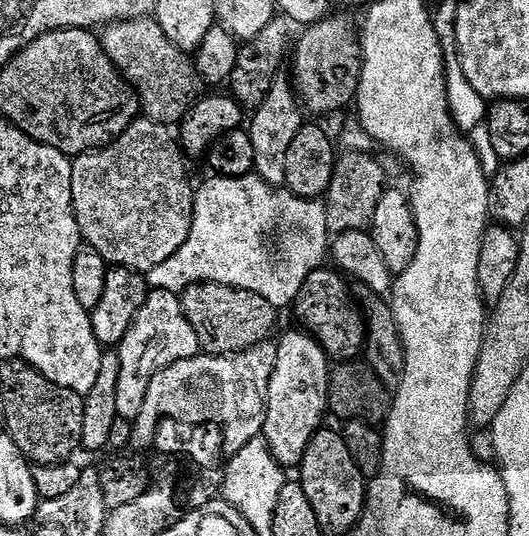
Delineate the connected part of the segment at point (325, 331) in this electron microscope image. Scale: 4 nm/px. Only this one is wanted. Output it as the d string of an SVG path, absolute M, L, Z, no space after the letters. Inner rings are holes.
M318 266L298 284L299 296L295 299L295 315L304 323L300 324L307 334L312 335L323 346L328 360L355 361L364 354L367 346L365 315L353 291L347 288L348 280L338 270L326 269L326 266Z

